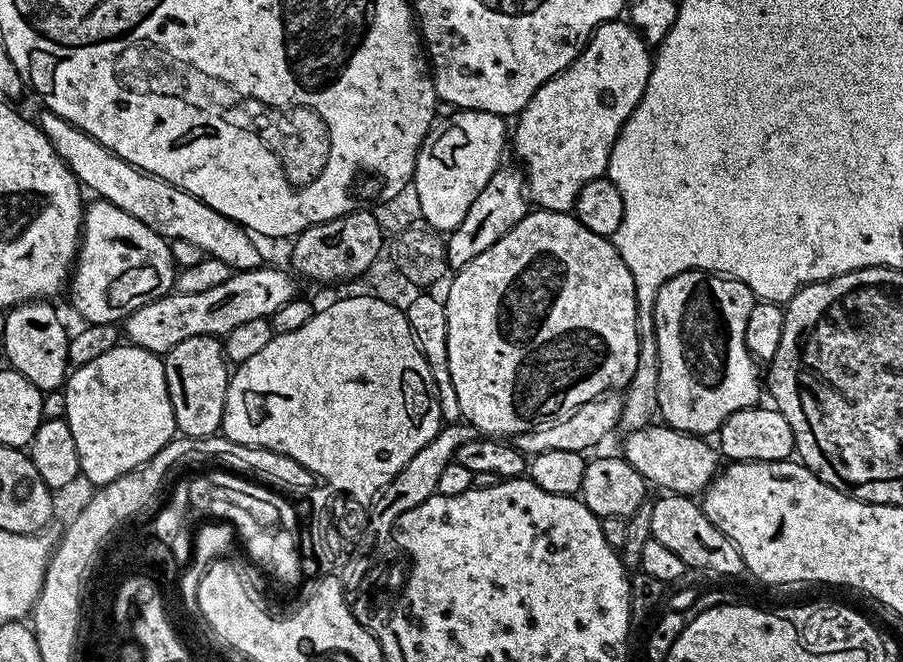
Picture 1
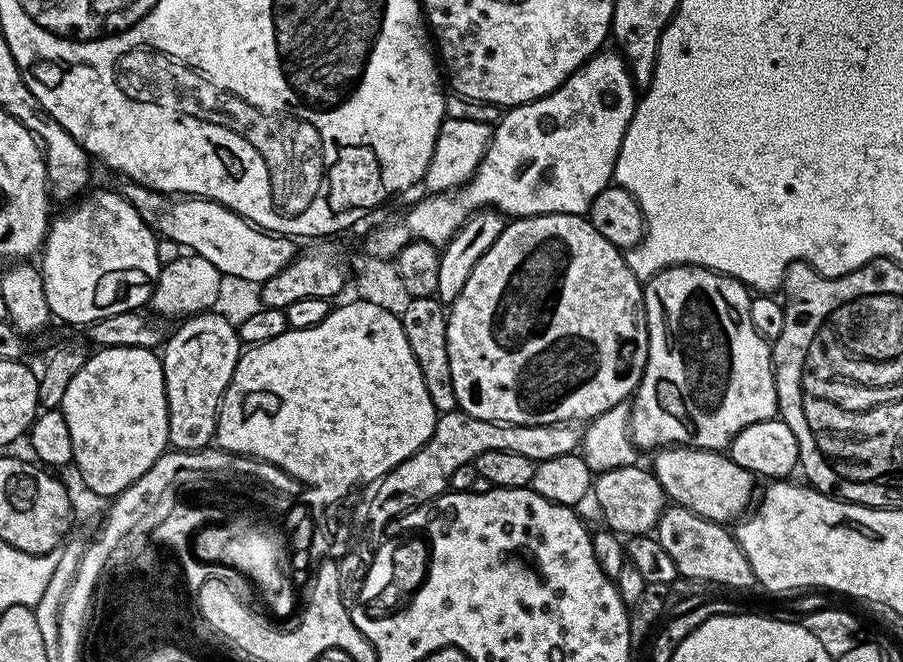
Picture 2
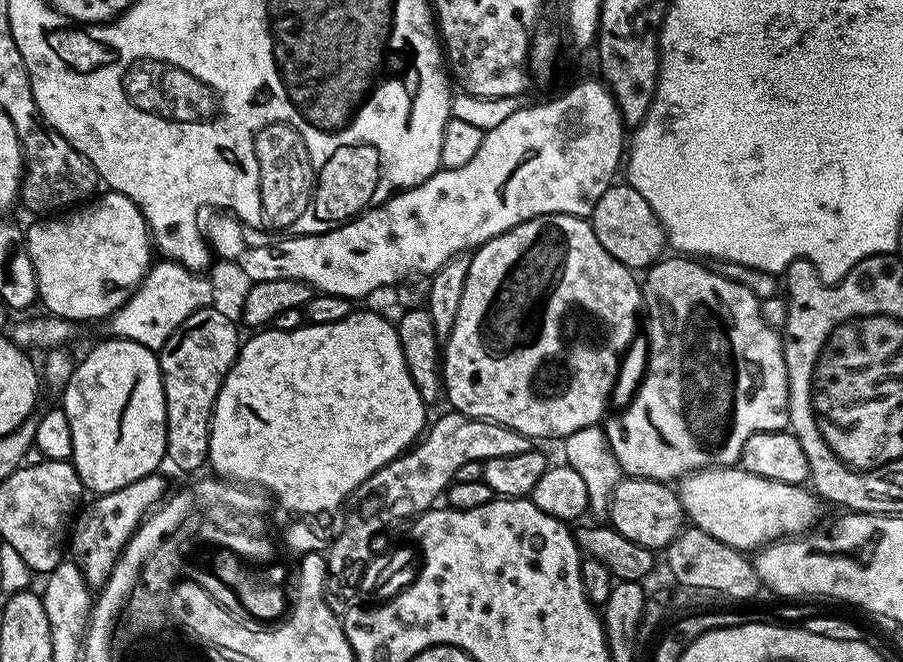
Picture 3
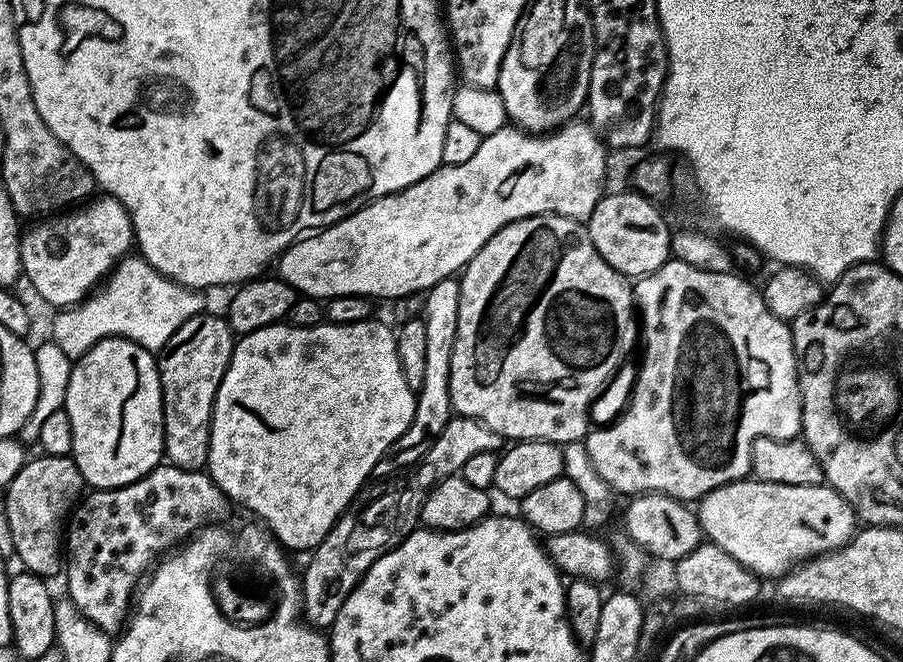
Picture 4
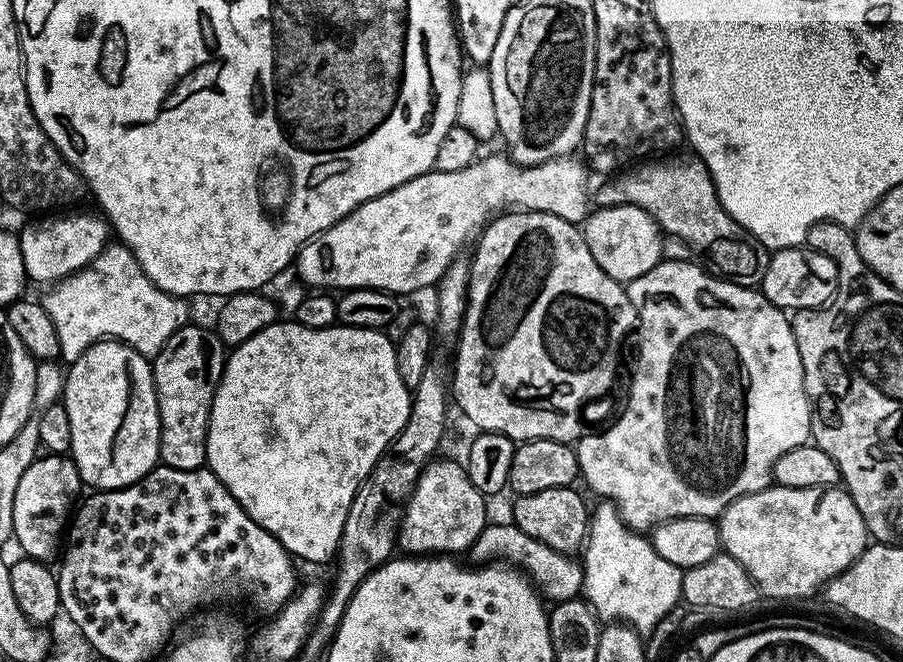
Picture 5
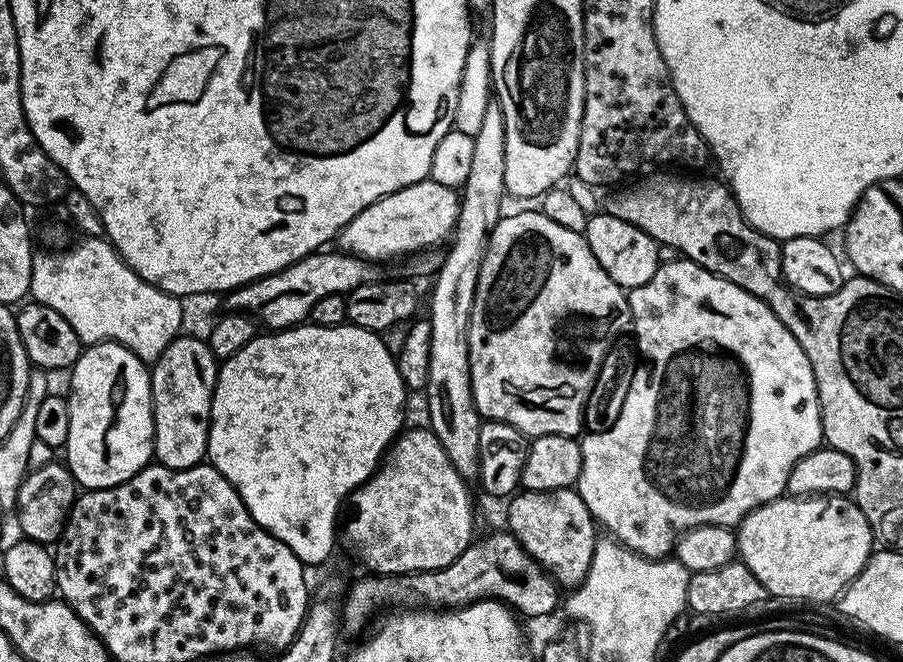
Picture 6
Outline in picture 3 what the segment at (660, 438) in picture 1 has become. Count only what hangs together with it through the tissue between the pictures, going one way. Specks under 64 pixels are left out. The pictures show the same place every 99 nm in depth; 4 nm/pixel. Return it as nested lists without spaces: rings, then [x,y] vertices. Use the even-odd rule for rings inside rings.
[[[739,466],[701,468],[699,472],[691,472],[689,476],[679,481],[678,495],[680,505],[684,507],[685,517],[695,527],[706,530],[710,538],[718,538],[718,542],[726,542],[726,546],[737,548],[739,552],[745,554],[759,550],[781,538],[791,538],[797,534],[807,533],[815,525],[812,523],[819,518],[820,507],[822,507],[820,497],[807,487],[774,482],[758,474],[750,474]]]

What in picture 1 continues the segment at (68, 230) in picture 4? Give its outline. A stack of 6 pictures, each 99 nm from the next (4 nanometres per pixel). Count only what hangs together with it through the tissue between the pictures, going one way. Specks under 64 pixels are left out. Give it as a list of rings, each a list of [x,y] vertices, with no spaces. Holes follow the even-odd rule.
[[[95,199],[85,207],[82,237],[71,273],[68,291],[75,310],[91,324],[119,323],[139,306],[167,295],[175,285],[176,263],[169,241],[112,203]]]

